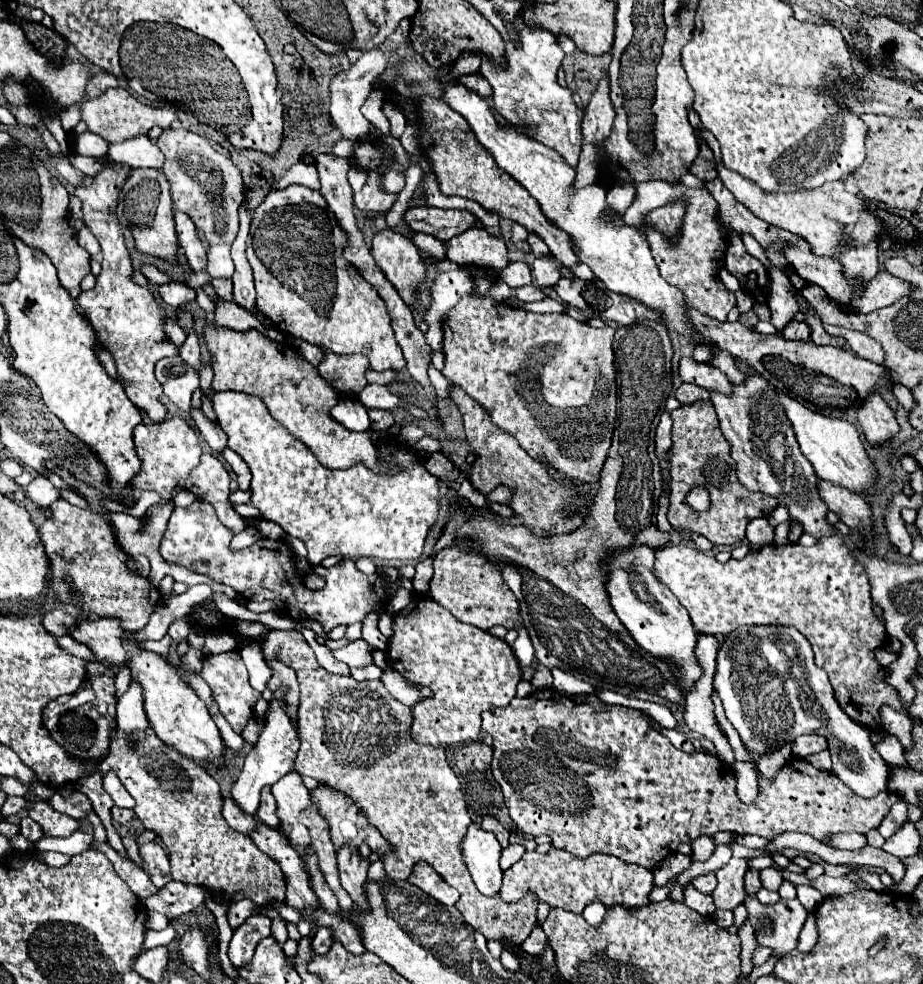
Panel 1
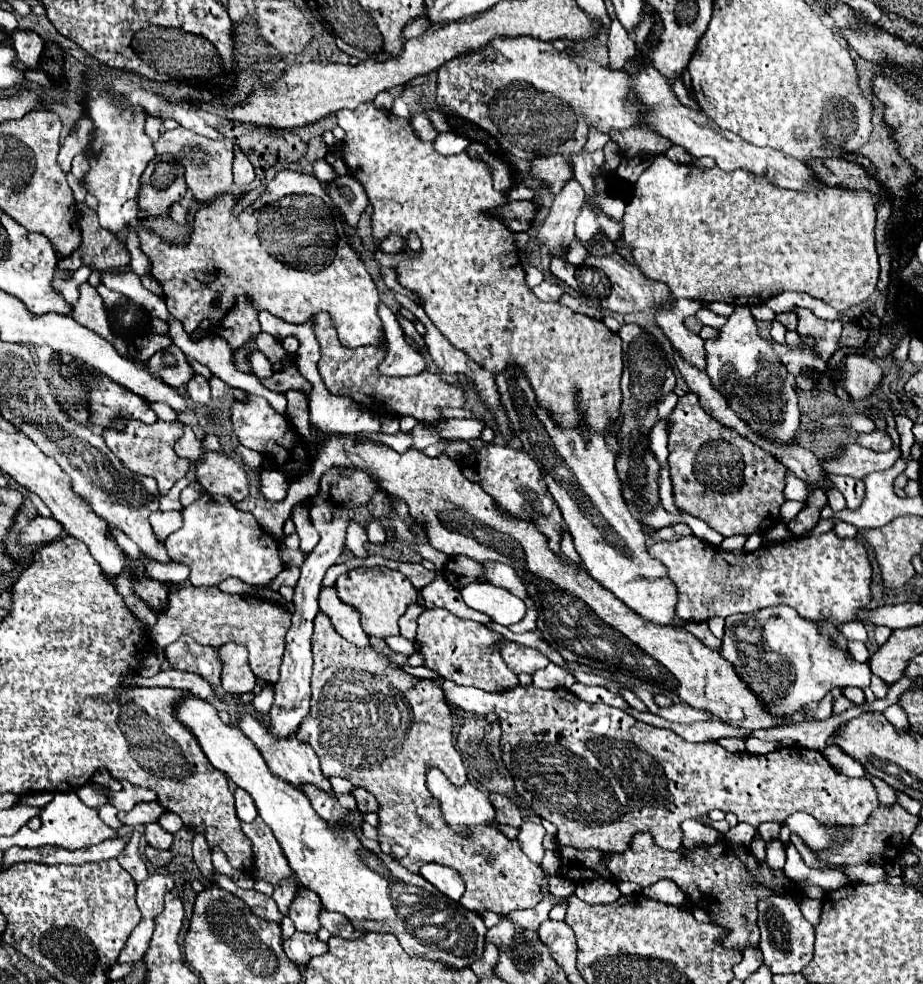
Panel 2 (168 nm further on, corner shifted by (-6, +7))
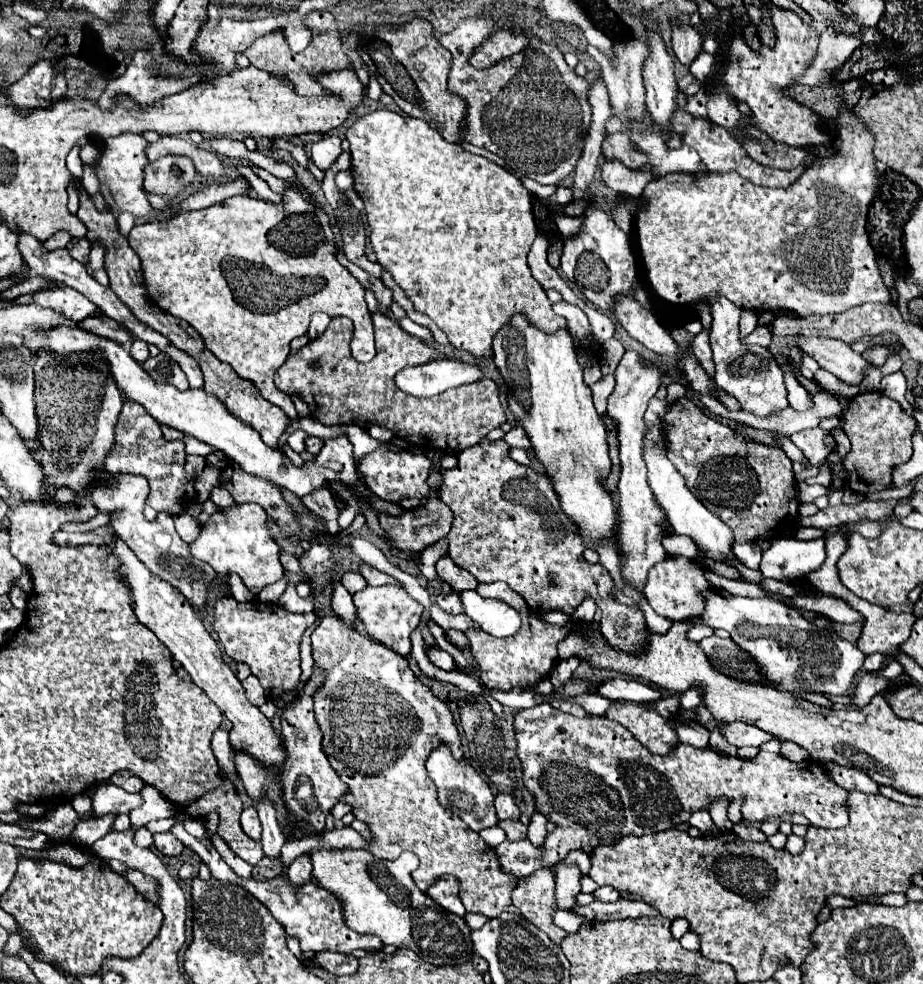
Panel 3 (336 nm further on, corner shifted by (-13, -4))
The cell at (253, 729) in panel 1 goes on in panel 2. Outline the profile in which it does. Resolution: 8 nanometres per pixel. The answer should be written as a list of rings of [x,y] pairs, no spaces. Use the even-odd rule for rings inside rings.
[[[264,685],[262,691],[254,697],[252,701],[252,709],[258,717],[266,717],[268,715],[268,709],[272,705],[272,697],[274,697],[274,687],[272,685]]]

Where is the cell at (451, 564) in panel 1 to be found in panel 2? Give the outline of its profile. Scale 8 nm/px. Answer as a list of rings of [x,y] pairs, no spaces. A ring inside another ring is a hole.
[[[464,555],[450,557],[442,573],[444,573],[446,581],[448,581],[454,589],[464,589],[464,585],[476,583],[476,581],[490,583],[490,581],[486,579],[486,567],[484,567],[482,563],[472,561],[470,557],[464,557]]]

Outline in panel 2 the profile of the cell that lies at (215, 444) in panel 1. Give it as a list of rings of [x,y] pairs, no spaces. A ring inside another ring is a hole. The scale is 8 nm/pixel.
[[[196,375],[194,379],[190,379],[186,391],[190,395],[190,401],[198,407],[206,405],[210,401],[210,387],[208,387],[208,381],[202,375]]]

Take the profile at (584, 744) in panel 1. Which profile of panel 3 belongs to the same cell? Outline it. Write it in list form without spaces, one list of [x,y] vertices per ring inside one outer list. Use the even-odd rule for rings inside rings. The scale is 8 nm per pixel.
[[[539,704],[539,706],[533,706],[533,708],[525,708],[525,710],[519,710],[517,716],[515,716],[515,732],[517,732],[517,756],[521,758],[523,762],[523,780],[525,780],[525,786],[531,790],[531,794],[535,796],[535,806],[541,814],[545,814],[551,822],[557,824],[557,830],[547,834],[545,838],[545,846],[543,850],[539,850],[537,854],[537,860],[531,860],[531,842],[503,842],[495,848],[495,854],[499,856],[499,868],[503,868],[503,872],[507,874],[513,874],[517,878],[523,878],[523,876],[529,876],[533,874],[537,868],[543,868],[543,866],[555,866],[559,860],[563,860],[571,850],[585,850],[587,854],[595,848],[595,846],[601,846],[601,844],[615,844],[615,840],[619,840],[619,836],[625,836],[625,834],[633,834],[633,836],[645,836],[645,834],[657,834],[657,832],[663,832],[663,830],[669,830],[669,828],[675,828],[677,824],[681,822],[687,822],[687,818],[691,816],[691,812],[699,810],[699,808],[709,808],[711,802],[715,798],[721,798],[721,796],[727,796],[729,800],[735,800],[735,798],[745,798],[745,804],[743,804],[743,818],[745,820],[751,820],[751,822],[763,822],[763,820],[769,820],[769,818],[781,818],[785,814],[793,814],[793,812],[799,812],[799,814],[805,814],[809,818],[809,822],[813,826],[819,826],[819,828],[839,828],[839,826],[845,826],[847,824],[847,806],[845,806],[845,798],[847,798],[847,790],[837,786],[827,774],[825,770],[819,766],[819,762],[815,760],[803,760],[803,762],[791,762],[791,760],[785,760],[783,756],[779,754],[771,754],[771,752],[759,752],[753,760],[743,760],[743,758],[733,758],[733,756],[723,756],[711,748],[695,748],[695,746],[689,746],[689,744],[679,744],[671,756],[655,756],[651,754],[647,748],[643,748],[643,744],[639,744],[631,732],[627,732],[627,728],[623,728],[621,724],[609,720],[609,718],[575,718],[571,714],[565,714],[561,710],[555,710],[551,708],[549,704]]]

